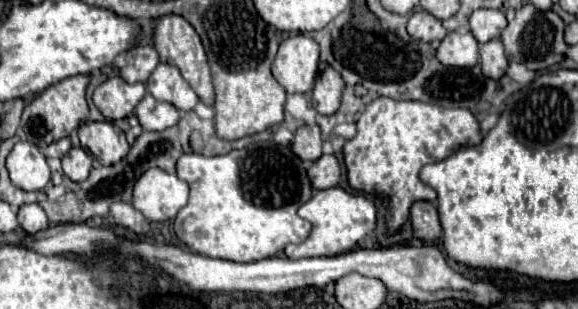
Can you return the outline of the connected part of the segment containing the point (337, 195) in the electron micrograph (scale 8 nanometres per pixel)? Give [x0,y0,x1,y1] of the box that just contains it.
[286,186,378,258]

